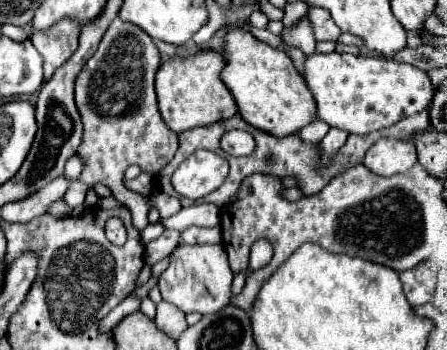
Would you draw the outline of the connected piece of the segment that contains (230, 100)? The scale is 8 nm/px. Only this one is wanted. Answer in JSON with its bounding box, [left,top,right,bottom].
[156,50,236,132]

